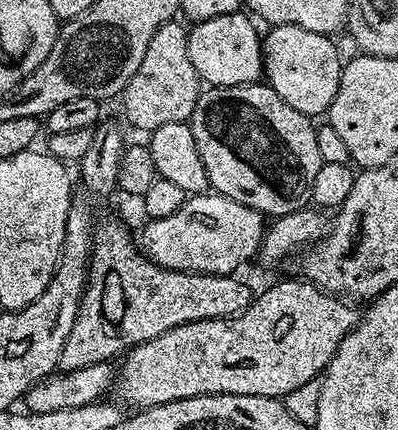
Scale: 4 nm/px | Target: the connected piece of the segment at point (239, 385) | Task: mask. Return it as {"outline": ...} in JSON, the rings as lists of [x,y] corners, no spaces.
{"outline":[[[296,278],[296,280],[283,280],[280,284],[275,284],[272,288],[267,288],[263,293],[256,295],[252,299],[251,304],[244,312],[240,312],[238,316],[226,316],[225,318],[213,318],[212,320],[198,320],[197,322],[189,322],[177,326],[173,330],[165,330],[165,334],[161,334],[157,338],[153,338],[144,344],[138,344],[132,348],[130,352],[122,357],[123,365],[117,368],[117,375],[113,380],[113,392],[120,396],[118,399],[124,405],[135,405],[138,409],[152,408],[158,404],[165,402],[177,402],[185,398],[193,398],[194,396],[212,396],[213,394],[237,394],[238,396],[274,396],[282,398],[289,394],[289,390],[297,390],[297,386],[305,386],[305,382],[322,377],[327,371],[327,364],[333,358],[333,354],[337,354],[337,346],[341,346],[341,342],[353,331],[356,324],[359,323],[360,313],[355,312],[356,305],[348,302],[346,299],[333,296],[329,292],[323,291],[322,288],[312,284],[310,280]]]}

